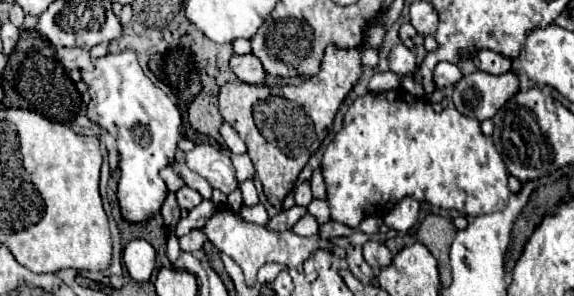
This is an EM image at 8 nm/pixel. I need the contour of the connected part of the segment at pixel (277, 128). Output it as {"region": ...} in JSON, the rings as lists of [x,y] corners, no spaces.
{"region":[[[380,22],[372,24],[364,44],[354,50],[338,50],[334,46],[326,48],[322,70],[300,84],[298,94],[282,98],[274,96],[272,88],[266,84],[254,86],[246,82],[224,84],[220,88],[220,114],[222,118],[240,134],[248,146],[248,156],[254,162],[256,176],[264,186],[264,194],[274,208],[282,208],[284,198],[292,192],[294,182],[302,168],[306,166],[312,152],[320,146],[320,140],[328,134],[334,114],[346,94],[352,90],[360,76],[360,50],[364,46],[380,46],[386,30]]]}

